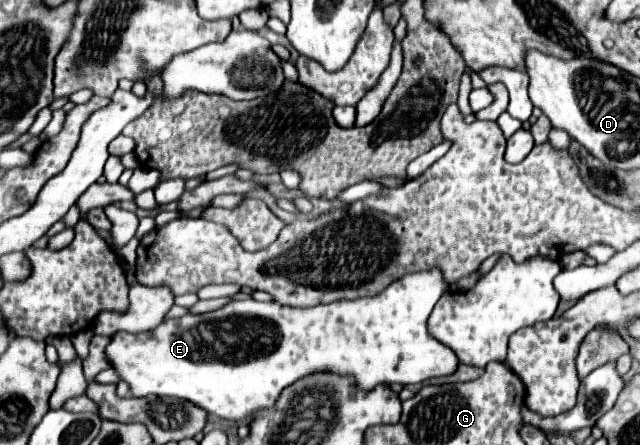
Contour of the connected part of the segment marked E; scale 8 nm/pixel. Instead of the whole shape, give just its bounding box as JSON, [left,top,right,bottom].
[106,267,460,421]

